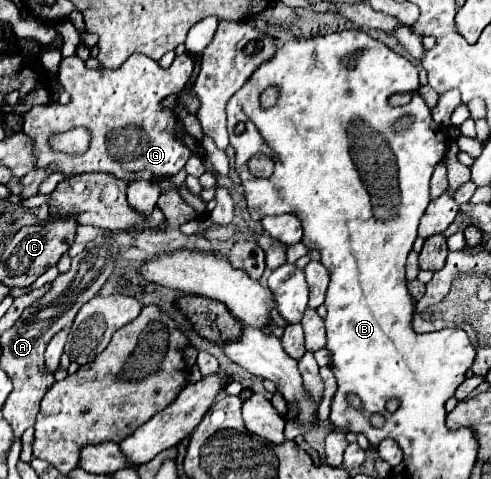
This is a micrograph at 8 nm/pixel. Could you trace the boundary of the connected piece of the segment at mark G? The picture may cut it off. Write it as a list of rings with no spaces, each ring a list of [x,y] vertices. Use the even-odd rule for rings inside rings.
[[[132,54],[120,68],[114,70],[90,70],[78,56],[62,58],[58,82],[63,89],[68,89],[70,102],[66,106],[34,106],[24,114],[22,130],[36,140],[36,146],[40,146],[40,158],[36,166],[58,166],[58,172],[70,176],[108,172],[126,182],[174,176],[180,168],[184,168],[192,152],[176,138],[176,134],[182,132],[182,124],[178,122],[174,110],[164,110],[160,102],[170,94],[178,94],[186,110],[196,114],[198,102],[190,96],[192,74],[194,62],[188,54],[176,56],[168,68],[162,68],[156,60],[144,54]],[[74,128],[86,128],[92,140],[82,156],[66,158],[66,154],[60,154],[50,146],[50,140],[54,134]]]

